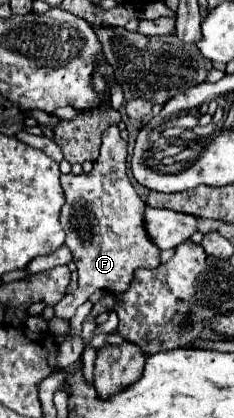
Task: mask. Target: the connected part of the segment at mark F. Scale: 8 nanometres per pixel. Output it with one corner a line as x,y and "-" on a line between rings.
111,125
101,143
101,155
91,173
61,175
65,191
65,205
61,209
61,227
67,233
65,245
73,253
73,263
79,273
79,287
73,295
65,295
53,309
55,317
71,319
79,305
83,305
97,289
109,293
125,293
139,267
157,269
161,265
161,249
145,233
145,203
135,193
127,177
127,141
121,139
119,127

